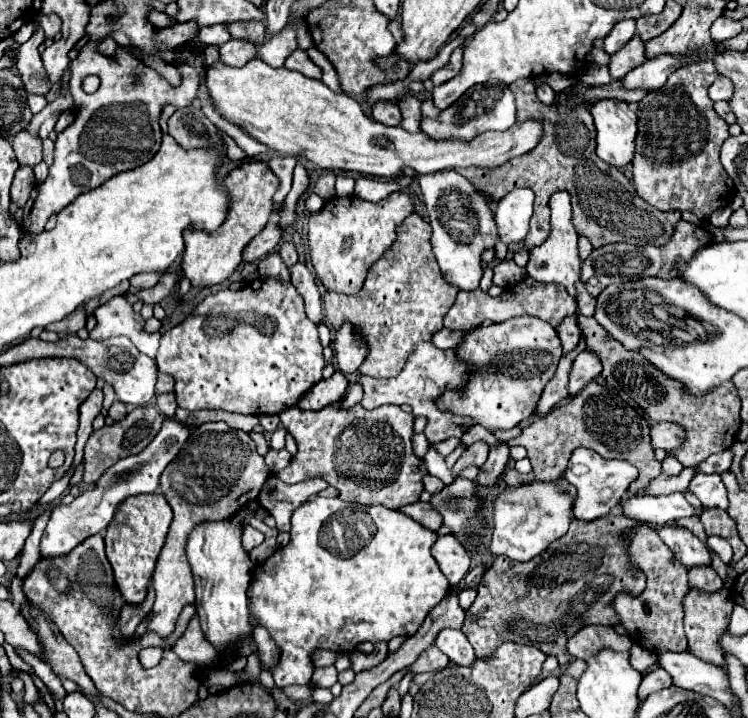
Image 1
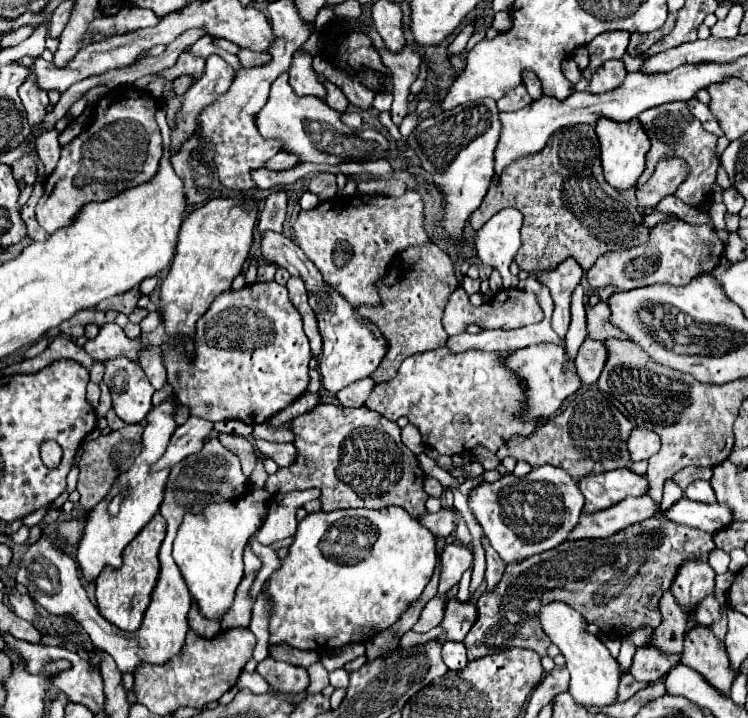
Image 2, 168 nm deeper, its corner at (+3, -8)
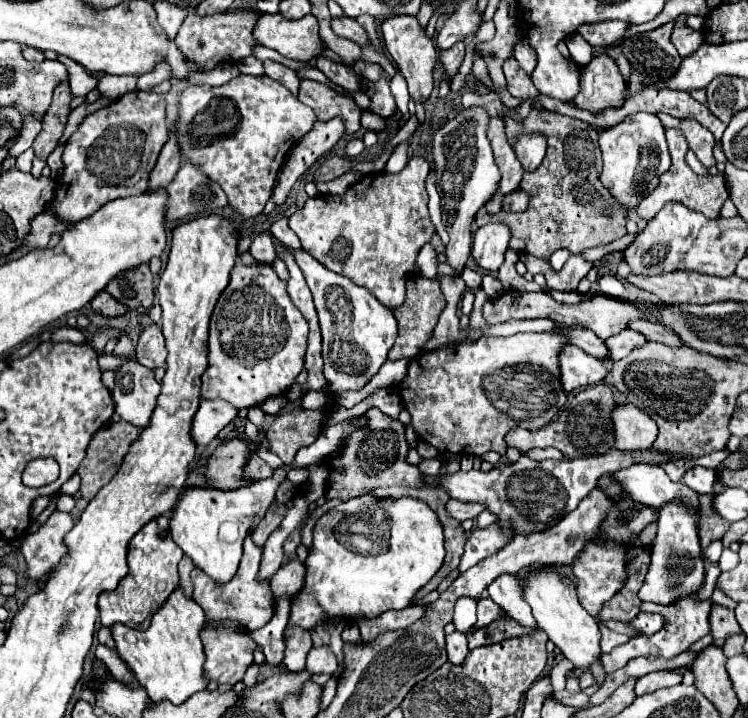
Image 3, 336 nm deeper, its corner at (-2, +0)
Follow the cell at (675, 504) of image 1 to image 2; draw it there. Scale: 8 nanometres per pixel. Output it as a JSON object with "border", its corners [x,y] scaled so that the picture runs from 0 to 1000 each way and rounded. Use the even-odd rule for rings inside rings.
{"border":[[[909,695],[906,701],[901,701],[901,706],[896,706],[896,712],[888,714],[890,723],[906,728],[906,731],[917,731],[917,734],[928,734],[944,742],[957,742],[963,737],[968,737],[971,731],[979,728],[979,714],[971,703],[955,701],[933,701],[933,698],[922,698],[922,695]]]}

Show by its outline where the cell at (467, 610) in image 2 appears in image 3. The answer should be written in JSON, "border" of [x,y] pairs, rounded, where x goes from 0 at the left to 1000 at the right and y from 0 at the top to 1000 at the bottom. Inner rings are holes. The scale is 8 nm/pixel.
{"border":[[[643,831],[638,834],[638,857],[640,857],[640,865],[638,865],[638,873],[651,873],[654,868],[664,865],[667,859],[672,859],[672,848],[659,840],[654,831]]]}

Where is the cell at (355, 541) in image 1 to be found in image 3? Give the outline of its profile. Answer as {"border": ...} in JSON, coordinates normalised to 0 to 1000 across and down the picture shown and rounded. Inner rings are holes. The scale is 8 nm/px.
{"border":[[[499,689],[459,698],[434,714],[418,737],[418,762],[408,781],[408,815],[389,837],[386,868],[418,876],[424,868],[445,859],[504,859],[523,848],[541,848],[549,843],[555,826],[590,792],[592,779],[592,734],[571,701],[549,692],[507,695]]]}

